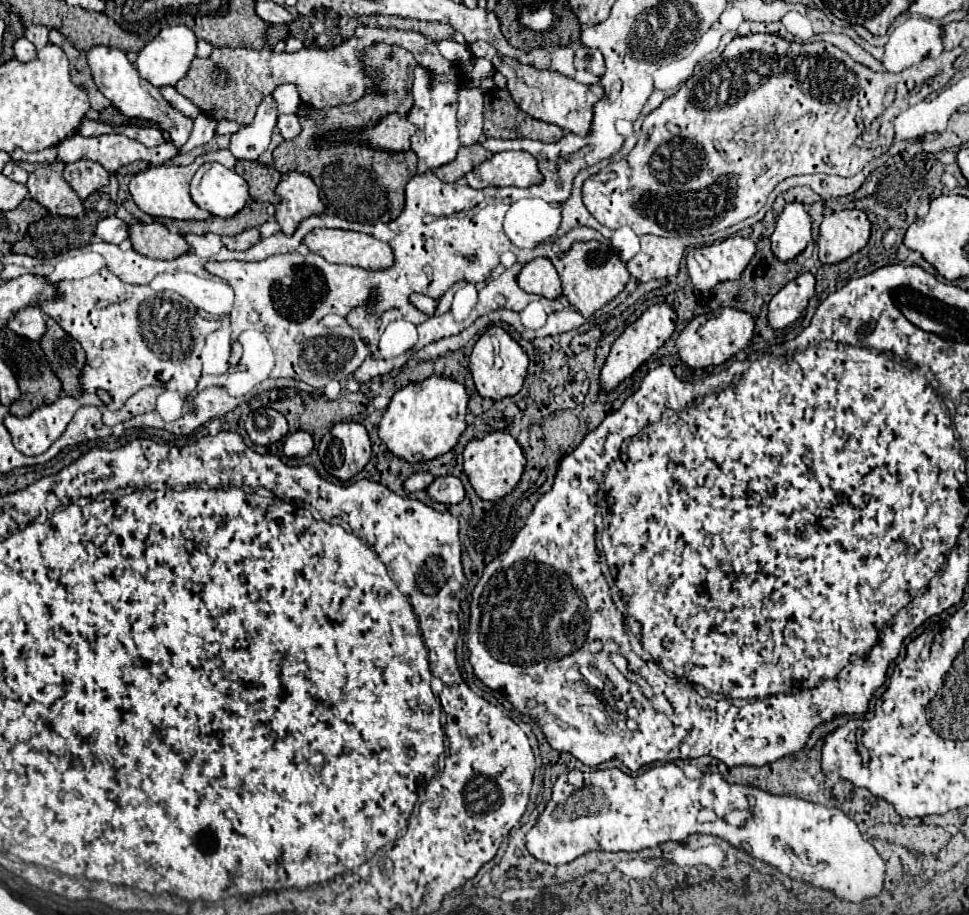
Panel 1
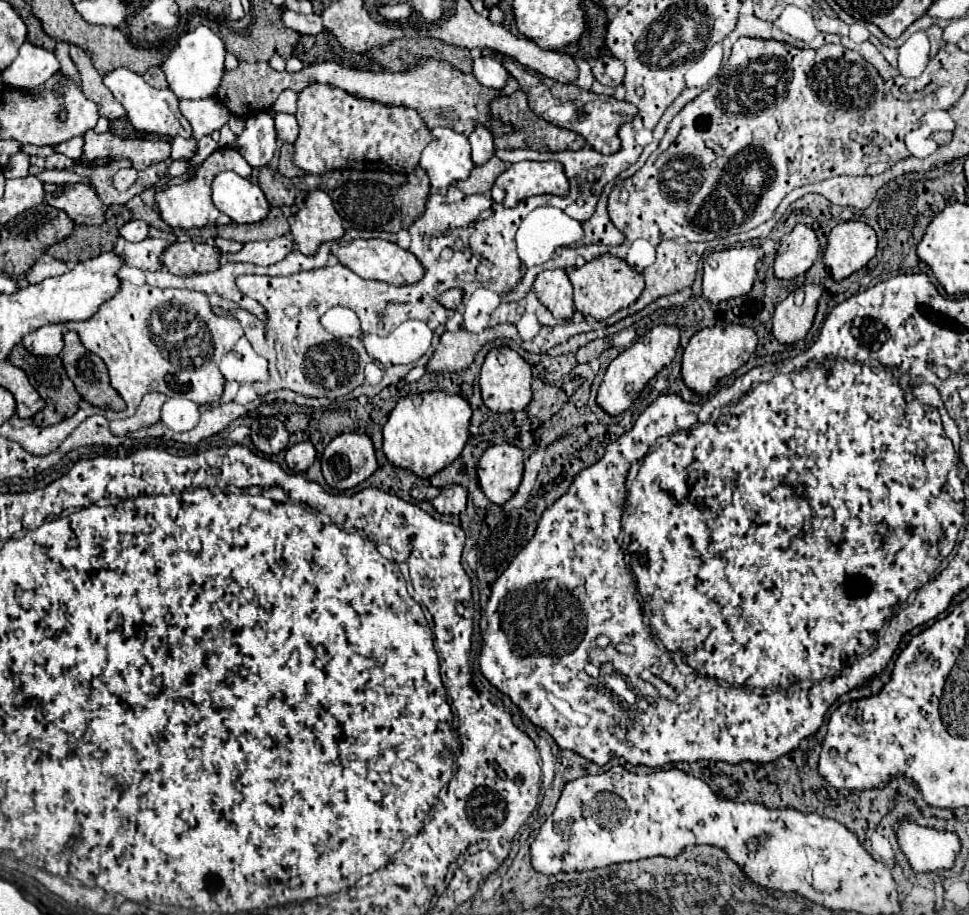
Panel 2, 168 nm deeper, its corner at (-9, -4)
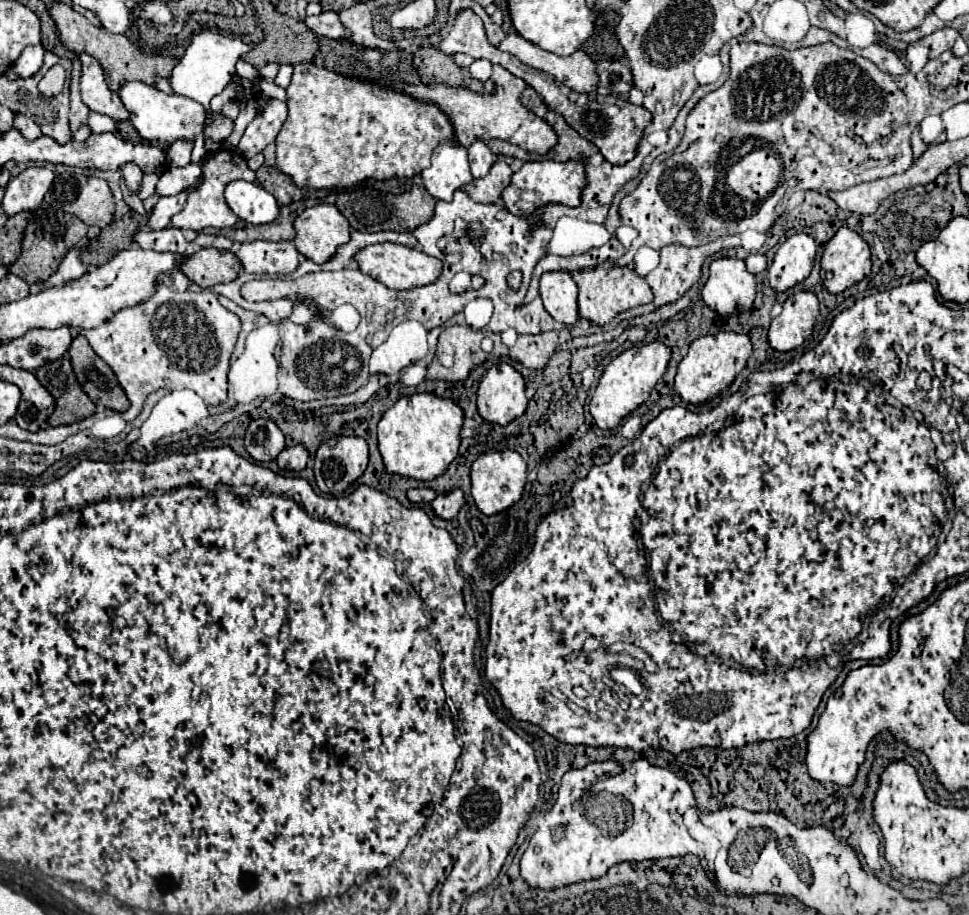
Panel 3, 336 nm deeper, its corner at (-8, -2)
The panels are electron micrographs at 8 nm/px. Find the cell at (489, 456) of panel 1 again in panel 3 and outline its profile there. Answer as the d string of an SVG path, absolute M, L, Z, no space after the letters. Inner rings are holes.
M494 451L480 455L470 469L472 499L484 515L496 515L520 501L526 485L526 461L516 451Z

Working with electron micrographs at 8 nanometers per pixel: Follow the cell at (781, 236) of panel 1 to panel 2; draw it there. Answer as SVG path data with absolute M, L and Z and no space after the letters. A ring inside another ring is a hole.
M799 223L787 237L783 237L781 247L777 249L775 275L779 279L803 275L813 265L817 255L819 255L819 239L815 231L809 225Z

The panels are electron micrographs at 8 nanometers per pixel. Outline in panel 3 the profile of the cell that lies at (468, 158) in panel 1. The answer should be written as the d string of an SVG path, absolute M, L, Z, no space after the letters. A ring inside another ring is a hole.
M498 161L492 165L490 173L484 179L474 179L472 183L468 183L464 187L464 191L476 201L476 203L496 203L502 195L502 191L510 185L510 177L512 177L512 169Z

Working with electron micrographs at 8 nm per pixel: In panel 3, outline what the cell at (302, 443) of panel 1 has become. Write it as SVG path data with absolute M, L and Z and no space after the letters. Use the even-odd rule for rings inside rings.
M294 445L294 447L286 447L278 457L276 463L280 469L284 471L302 471L308 463L308 451L302 445Z

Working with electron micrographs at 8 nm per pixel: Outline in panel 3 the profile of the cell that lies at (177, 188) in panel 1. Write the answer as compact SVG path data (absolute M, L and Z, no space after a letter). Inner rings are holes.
M220 149L220 151L216 151L214 155L206 157L206 161L202 163L202 171L204 171L204 183L202 183L202 187L194 189L194 191L188 195L186 207L184 207L176 217L172 217L172 227L202 231L202 229L208 229L208 227L214 227L214 229L232 227L232 225L238 221L238 217L234 215L234 211L228 207L228 203L226 203L226 199L224 199L224 187L226 187L230 181L236 181L236 179L254 181L254 171L248 169L246 159L244 159L238 151Z

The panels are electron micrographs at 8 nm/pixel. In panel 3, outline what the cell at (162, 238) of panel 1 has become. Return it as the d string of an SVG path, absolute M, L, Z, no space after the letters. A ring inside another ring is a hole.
M200 249L182 265L182 273L200 287L234 281L240 271L240 259L232 251L218 249Z

